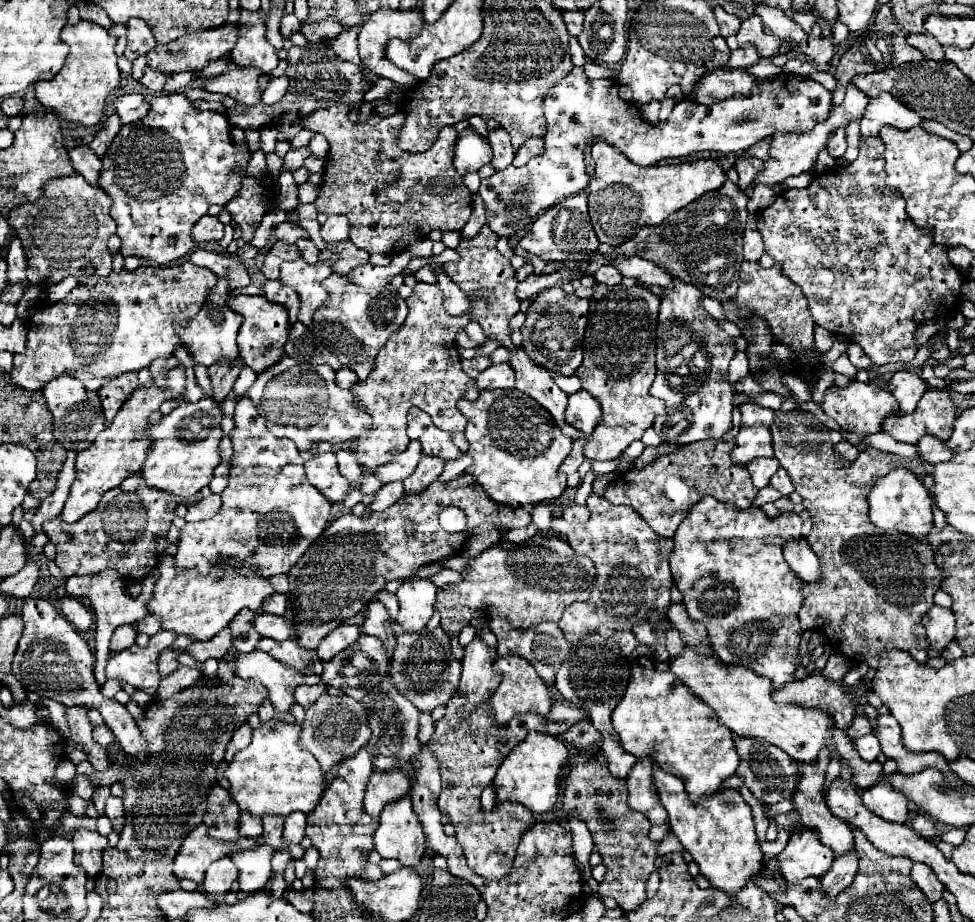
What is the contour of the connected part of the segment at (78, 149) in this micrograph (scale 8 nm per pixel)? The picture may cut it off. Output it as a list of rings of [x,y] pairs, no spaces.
[[[75,145],[69,151],[69,159],[73,163],[73,169],[85,177],[85,181],[93,187],[99,185],[99,171],[101,171],[101,159],[91,151],[87,145]]]

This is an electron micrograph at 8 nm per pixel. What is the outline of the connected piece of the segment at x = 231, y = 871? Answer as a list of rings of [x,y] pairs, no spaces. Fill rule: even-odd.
[[[223,857],[209,865],[205,881],[203,881],[203,891],[211,899],[221,899],[225,893],[231,891],[233,881],[237,879],[237,867],[229,857]]]

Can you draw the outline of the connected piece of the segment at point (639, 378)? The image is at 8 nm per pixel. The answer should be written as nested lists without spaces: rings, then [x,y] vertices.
[[[641,285],[625,287],[625,305],[623,303],[623,289],[613,287],[611,293],[603,297],[603,301],[593,299],[591,315],[587,323],[587,333],[583,341],[583,363],[577,369],[577,377],[583,383],[583,389],[589,391],[601,403],[601,421],[597,423],[595,431],[583,445],[583,453],[587,459],[597,461],[611,461],[617,459],[635,439],[641,439],[643,433],[653,425],[655,415],[665,413],[665,401],[655,399],[649,395],[649,387],[655,379],[655,349],[657,349],[657,315],[661,299],[649,293]]]

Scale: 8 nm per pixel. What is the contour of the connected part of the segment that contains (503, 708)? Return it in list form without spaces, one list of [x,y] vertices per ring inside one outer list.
[[[515,655],[505,657],[505,659],[495,659],[493,671],[501,675],[501,683],[497,685],[497,691],[491,693],[491,705],[495,711],[495,721],[497,725],[507,725],[509,719],[521,713],[535,713],[545,717],[553,705],[553,699],[549,695],[549,687],[539,679],[535,673],[533,665],[529,661],[523,661]]]

